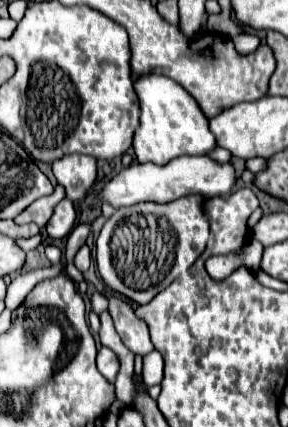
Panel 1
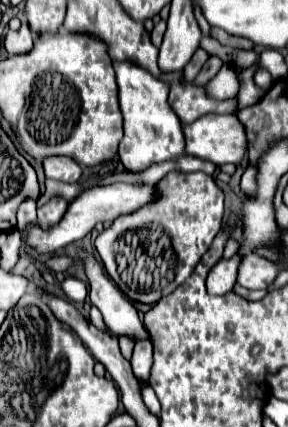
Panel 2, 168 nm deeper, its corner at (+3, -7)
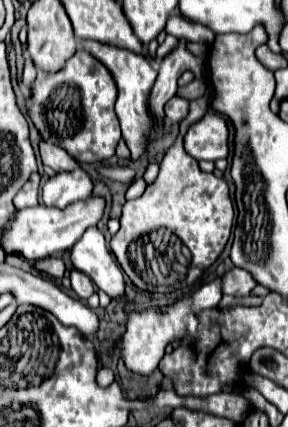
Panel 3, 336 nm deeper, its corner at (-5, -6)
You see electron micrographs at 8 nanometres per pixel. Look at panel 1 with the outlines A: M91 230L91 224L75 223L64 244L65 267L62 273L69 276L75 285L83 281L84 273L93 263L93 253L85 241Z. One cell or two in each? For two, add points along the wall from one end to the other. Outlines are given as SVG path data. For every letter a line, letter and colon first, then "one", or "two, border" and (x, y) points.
A: two, border (85, 244), (74, 253), (73, 257), (74, 266), (83, 273)

